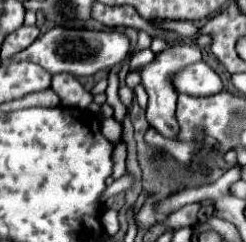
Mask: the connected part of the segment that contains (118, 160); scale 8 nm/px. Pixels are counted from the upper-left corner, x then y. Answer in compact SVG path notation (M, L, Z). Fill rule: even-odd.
M119 141L114 144L116 145L114 145L114 151L112 155L113 160L112 177L114 180L117 180L119 177L123 176L123 174L126 172L127 146L123 141Z

